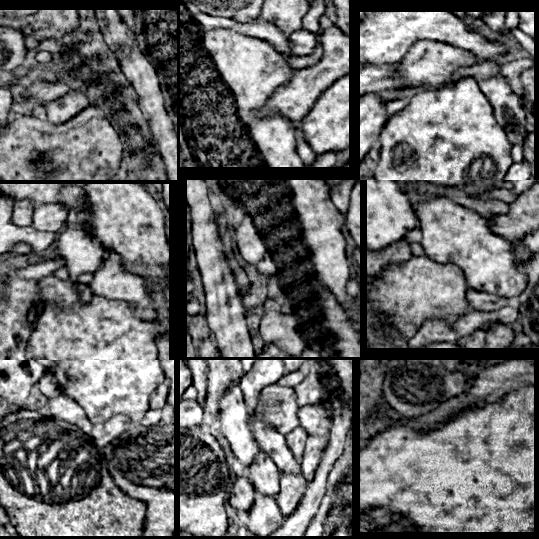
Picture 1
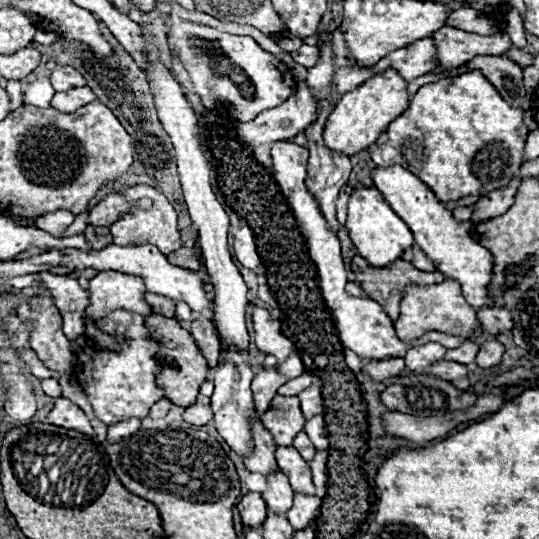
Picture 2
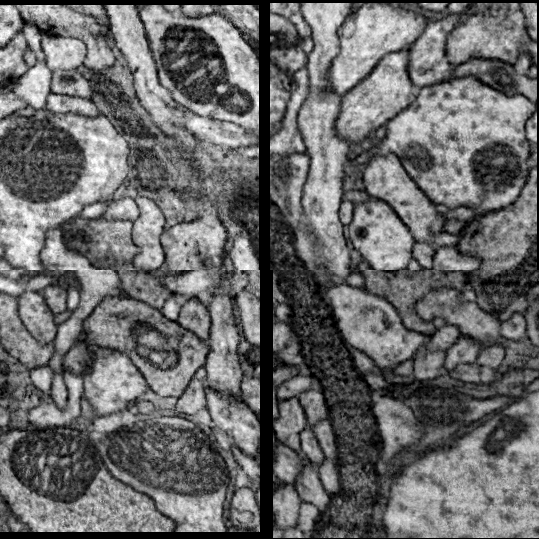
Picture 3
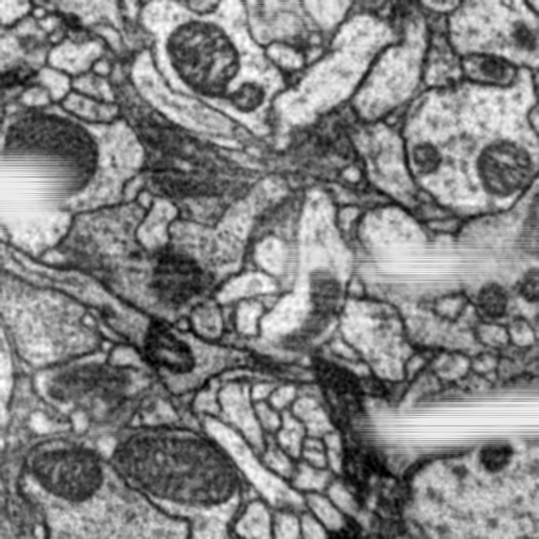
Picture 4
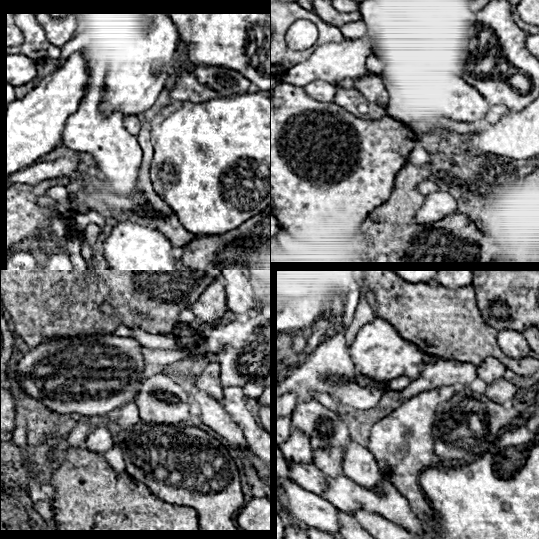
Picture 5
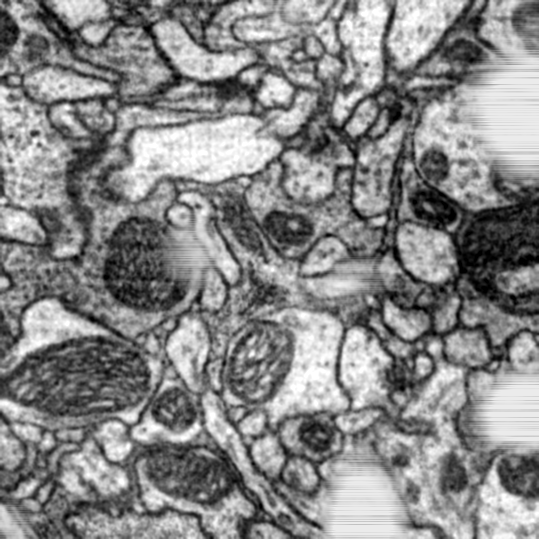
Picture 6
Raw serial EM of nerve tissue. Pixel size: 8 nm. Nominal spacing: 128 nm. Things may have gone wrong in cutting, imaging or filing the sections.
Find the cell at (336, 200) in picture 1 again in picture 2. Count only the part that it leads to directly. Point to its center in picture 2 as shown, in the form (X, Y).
(342, 212)

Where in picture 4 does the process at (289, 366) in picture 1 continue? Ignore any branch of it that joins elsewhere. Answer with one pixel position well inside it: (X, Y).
(260, 391)

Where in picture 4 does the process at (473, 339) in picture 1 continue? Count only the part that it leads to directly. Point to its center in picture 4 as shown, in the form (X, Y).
(450, 367)

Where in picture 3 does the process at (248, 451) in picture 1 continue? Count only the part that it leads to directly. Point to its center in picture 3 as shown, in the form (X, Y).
(289, 464)

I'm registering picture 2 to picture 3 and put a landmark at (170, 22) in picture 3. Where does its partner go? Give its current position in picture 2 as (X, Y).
(181, 18)

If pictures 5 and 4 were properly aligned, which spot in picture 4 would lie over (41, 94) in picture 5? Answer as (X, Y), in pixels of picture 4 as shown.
(304, 80)

